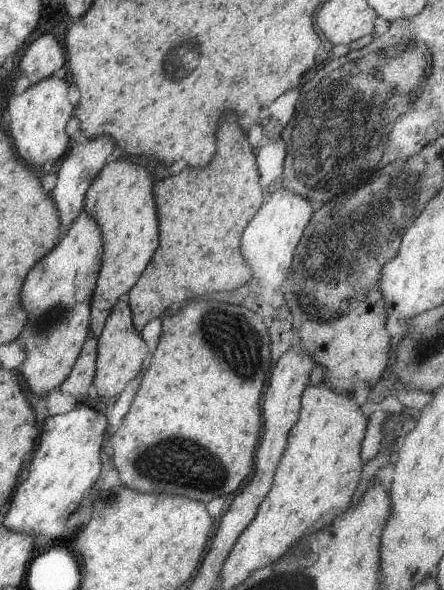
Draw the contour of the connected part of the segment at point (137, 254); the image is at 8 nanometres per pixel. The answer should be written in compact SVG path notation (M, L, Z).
M110 162L96 175L85 194L83 210L95 220L103 238L103 259L91 302L90 332L76 359L68 378L59 390L73 396L77 403L84 402L88 388L93 383L97 361L97 338L114 305L124 299L127 292L138 282L158 244L158 218L152 198L150 174L128 162Z

